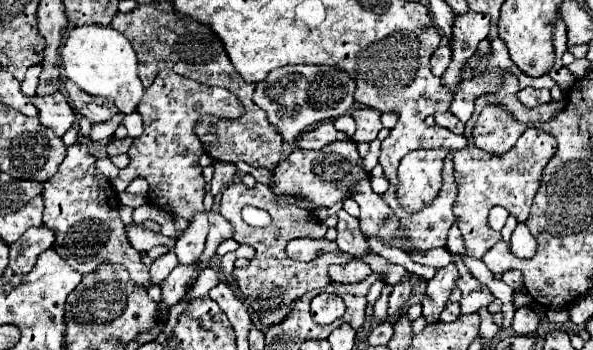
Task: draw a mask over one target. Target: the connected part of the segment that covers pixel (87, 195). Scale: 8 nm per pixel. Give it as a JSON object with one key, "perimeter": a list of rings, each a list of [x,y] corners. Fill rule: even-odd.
{"perimeter":[[[82,142],[72,144],[66,150],[66,158],[60,164],[56,176],[44,182],[44,226],[56,232],[54,250],[80,274],[90,274],[102,262],[124,264],[132,276],[132,282],[140,286],[150,284],[148,266],[142,264],[140,252],[134,250],[124,232],[124,224],[118,214],[118,194],[112,184],[94,168],[96,158]]]}

